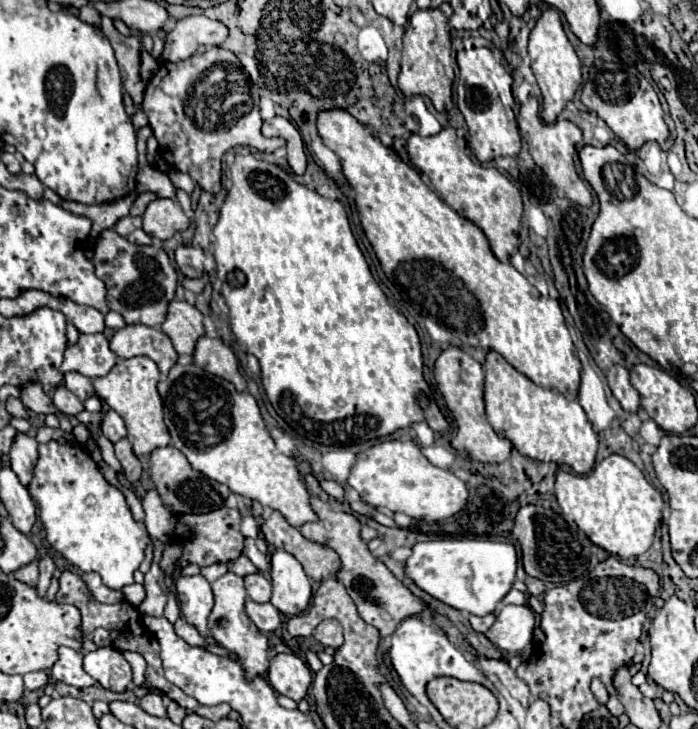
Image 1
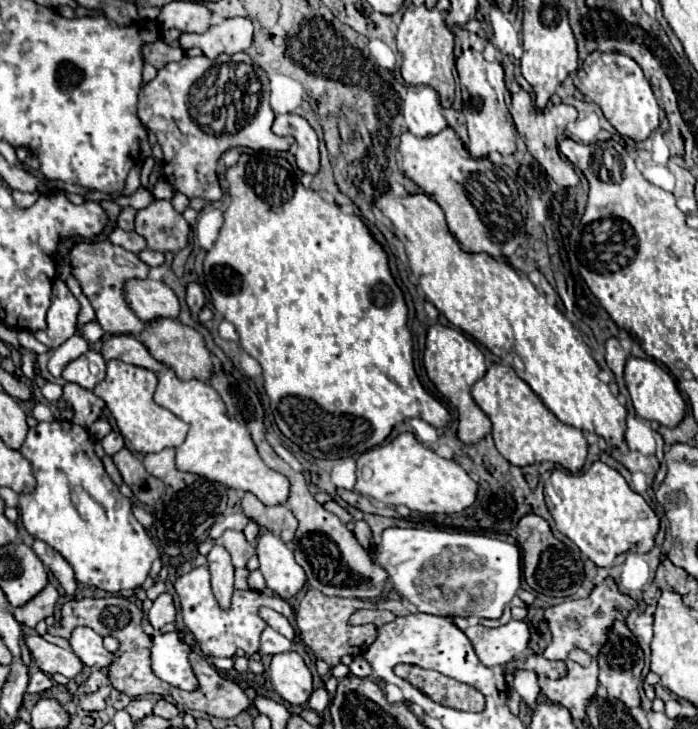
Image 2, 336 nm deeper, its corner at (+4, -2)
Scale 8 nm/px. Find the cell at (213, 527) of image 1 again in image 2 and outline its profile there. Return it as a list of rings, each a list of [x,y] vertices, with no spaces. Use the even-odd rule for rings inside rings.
[[[226,530],[214,542],[220,544],[220,546],[224,546],[230,552],[234,568],[246,568],[248,560],[254,556],[254,546],[248,544],[248,540],[244,538],[244,534],[238,532],[238,530]]]

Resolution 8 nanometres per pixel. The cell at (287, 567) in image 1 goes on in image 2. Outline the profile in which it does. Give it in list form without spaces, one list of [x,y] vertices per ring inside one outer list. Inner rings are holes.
[[[272,532],[258,536],[258,560],[266,586],[280,598],[288,600],[298,594],[306,582],[304,570],[296,564],[292,550]]]

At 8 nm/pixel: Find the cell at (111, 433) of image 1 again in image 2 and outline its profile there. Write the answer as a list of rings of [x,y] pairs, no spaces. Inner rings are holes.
[[[112,430],[108,436],[104,436],[104,438],[100,440],[100,444],[102,444],[102,448],[104,448],[104,452],[106,452],[108,456],[114,456],[118,450],[124,448],[124,438],[122,438],[120,432]]]

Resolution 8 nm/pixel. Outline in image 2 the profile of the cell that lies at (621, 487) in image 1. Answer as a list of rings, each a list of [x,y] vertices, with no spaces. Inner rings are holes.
[[[600,460],[590,470],[570,474],[562,468],[555,468],[544,482],[546,506],[556,522],[556,528],[568,536],[598,568],[612,568],[626,560],[628,552],[650,552],[654,536],[658,534],[658,516],[636,494],[626,480],[610,466]]]

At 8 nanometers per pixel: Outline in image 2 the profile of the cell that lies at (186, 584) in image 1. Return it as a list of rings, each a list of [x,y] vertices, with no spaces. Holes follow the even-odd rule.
[[[198,566],[192,572],[180,576],[174,582],[174,590],[180,596],[180,608],[182,608],[184,624],[194,634],[200,650],[206,656],[214,654],[220,658],[232,658],[236,654],[236,650],[244,650],[246,654],[258,652],[260,632],[266,628],[266,622],[258,616],[260,608],[272,608],[272,610],[284,614],[286,618],[292,616],[292,608],[286,600],[282,600],[280,596],[256,592],[256,590],[236,590],[232,596],[232,606],[228,610],[222,610],[218,606],[214,594],[212,594],[210,572],[206,566]]]

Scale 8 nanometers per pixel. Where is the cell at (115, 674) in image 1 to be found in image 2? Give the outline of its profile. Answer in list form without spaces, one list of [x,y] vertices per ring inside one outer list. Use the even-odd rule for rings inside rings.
[[[78,626],[72,630],[70,646],[74,654],[90,668],[106,668],[114,660],[114,654],[110,654],[102,646],[102,636],[86,626]]]

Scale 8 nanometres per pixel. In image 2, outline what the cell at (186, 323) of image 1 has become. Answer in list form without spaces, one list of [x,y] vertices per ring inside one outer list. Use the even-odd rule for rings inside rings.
[[[150,278],[126,280],[124,298],[142,322],[152,322],[156,318],[176,318],[180,312],[174,290],[164,282],[156,282]]]

